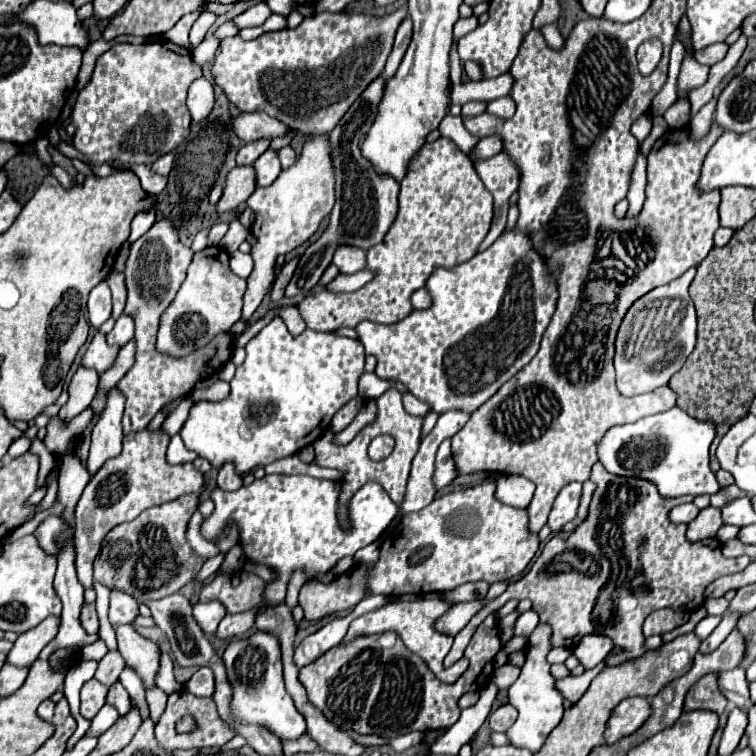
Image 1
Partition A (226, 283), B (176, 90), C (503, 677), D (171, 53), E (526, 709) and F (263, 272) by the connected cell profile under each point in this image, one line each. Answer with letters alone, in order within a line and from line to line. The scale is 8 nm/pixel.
A
B D
C
E
F

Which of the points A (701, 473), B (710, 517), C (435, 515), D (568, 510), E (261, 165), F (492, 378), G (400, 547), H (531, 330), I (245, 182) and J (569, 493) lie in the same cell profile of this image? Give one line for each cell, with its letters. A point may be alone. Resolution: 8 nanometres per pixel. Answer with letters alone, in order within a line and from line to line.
A
B
C G
D J
E
F H
I

